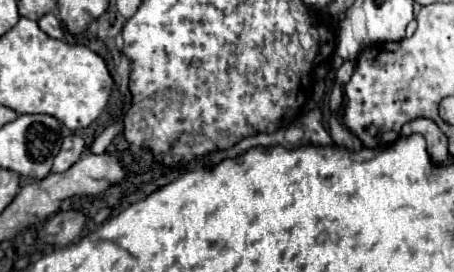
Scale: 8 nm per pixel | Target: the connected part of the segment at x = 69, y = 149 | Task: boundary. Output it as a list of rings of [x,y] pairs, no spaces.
[[[68,135],[62,143],[60,153],[54,157],[54,165],[52,165],[52,173],[64,173],[66,169],[70,169],[82,155],[84,151],[84,141],[78,135]]]

